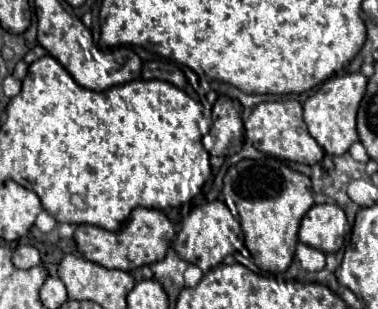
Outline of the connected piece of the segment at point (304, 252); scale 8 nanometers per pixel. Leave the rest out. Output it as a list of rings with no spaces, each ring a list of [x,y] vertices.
[[[307,244],[297,246],[297,258],[307,272],[319,272],[325,268],[325,254],[317,248],[307,246]]]

